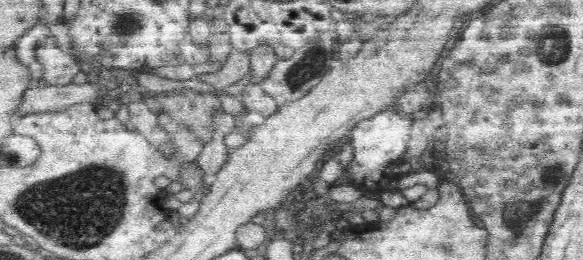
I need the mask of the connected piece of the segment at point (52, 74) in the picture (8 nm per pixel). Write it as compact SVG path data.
M48 39L40 46L35 54L44 65L44 72L40 84L62 86L70 84L74 76L80 72L78 63L69 53L62 51L55 43L55 39Z

